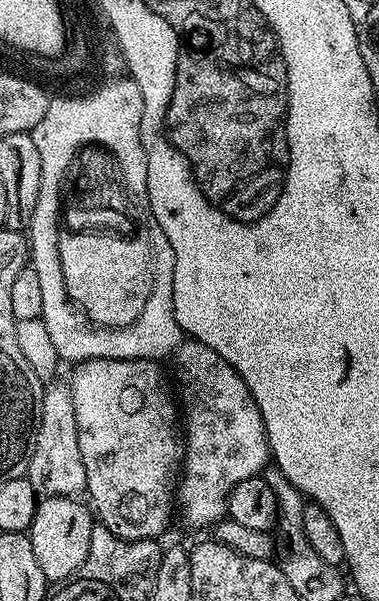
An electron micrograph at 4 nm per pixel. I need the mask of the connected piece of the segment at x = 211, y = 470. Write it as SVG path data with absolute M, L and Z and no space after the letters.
M192 339L182 340L177 349L171 355L171 362L173 361L173 373L177 376L177 389L179 394L179 409L183 414L183 476L180 478L177 492L175 494L176 504L179 506L179 517L186 521L193 529L205 529L208 530L213 527L226 516L229 507L229 496L231 491L239 483L243 483L243 479L251 479L258 476L262 472L261 468L266 464L267 466L271 461L271 454L269 451L269 440L265 434L265 428L263 427L263 419L259 415L259 407L255 403L255 399L251 395L251 391L247 391L247 385L241 381L241 376L227 363L227 359L218 357L215 351L211 351L211 347L207 347L203 343Z

